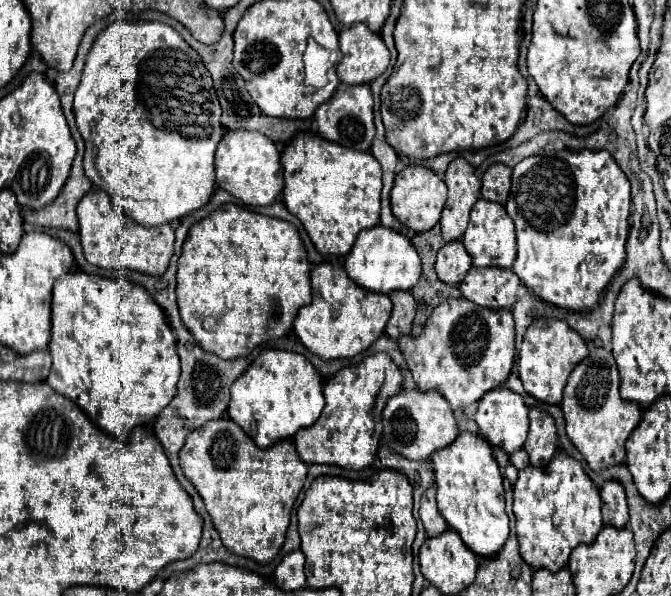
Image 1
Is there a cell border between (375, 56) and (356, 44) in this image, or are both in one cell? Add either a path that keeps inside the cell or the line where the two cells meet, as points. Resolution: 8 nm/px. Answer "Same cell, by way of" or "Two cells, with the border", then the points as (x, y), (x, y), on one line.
Same cell, by way of (363, 54)

